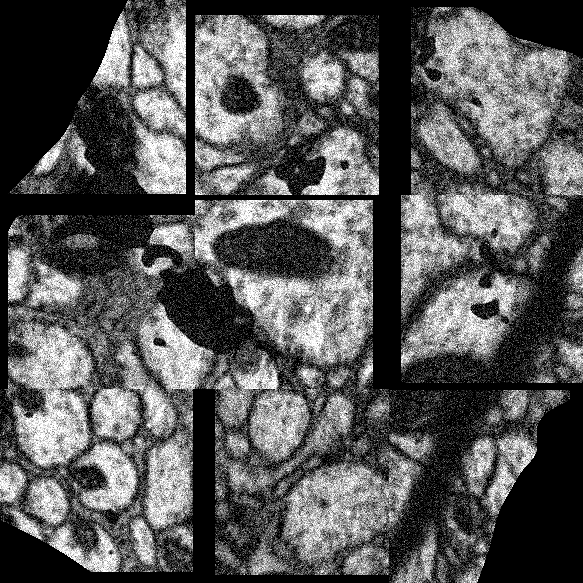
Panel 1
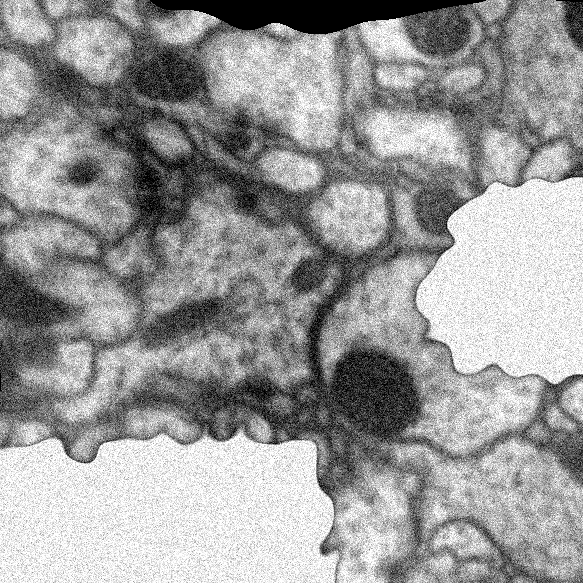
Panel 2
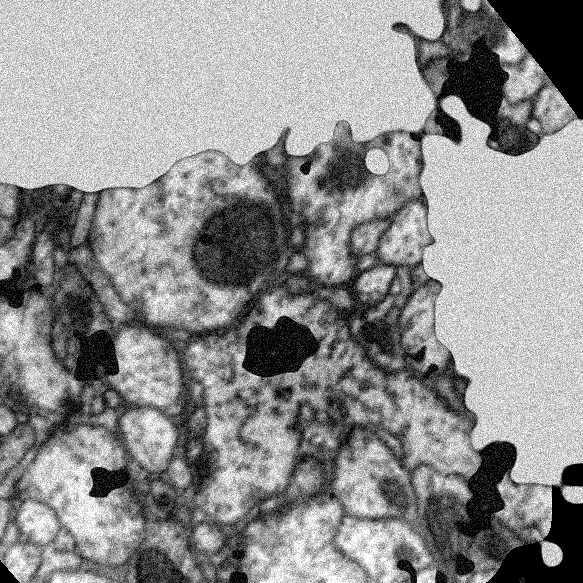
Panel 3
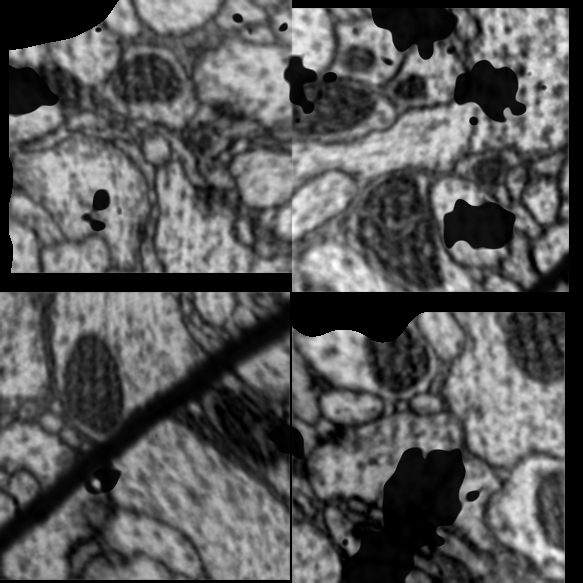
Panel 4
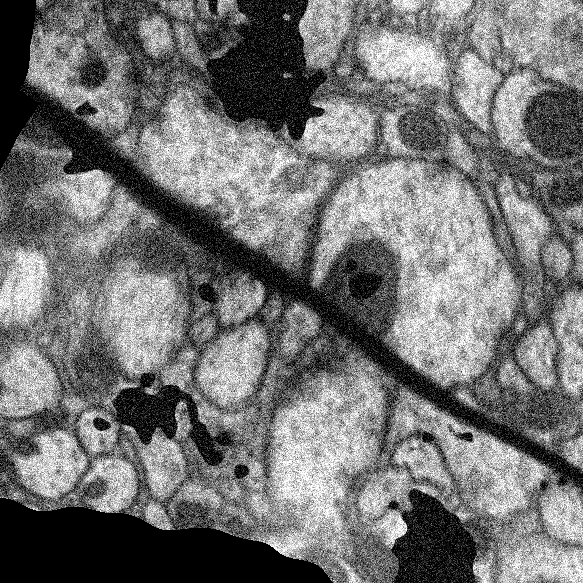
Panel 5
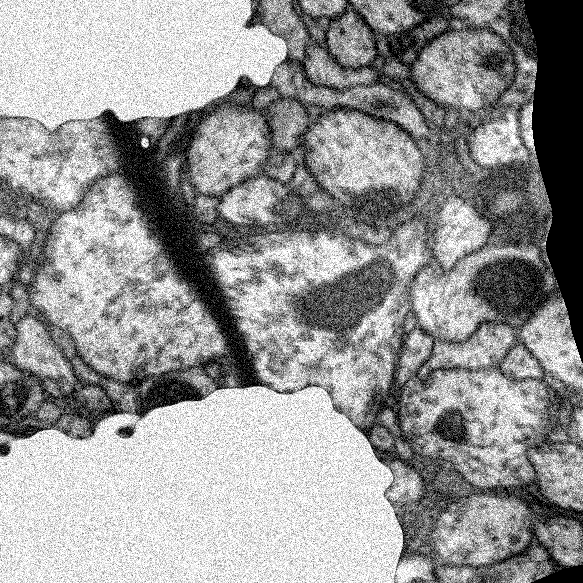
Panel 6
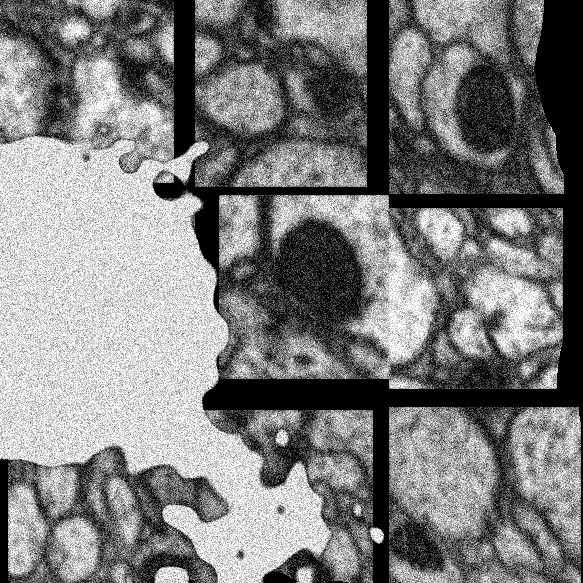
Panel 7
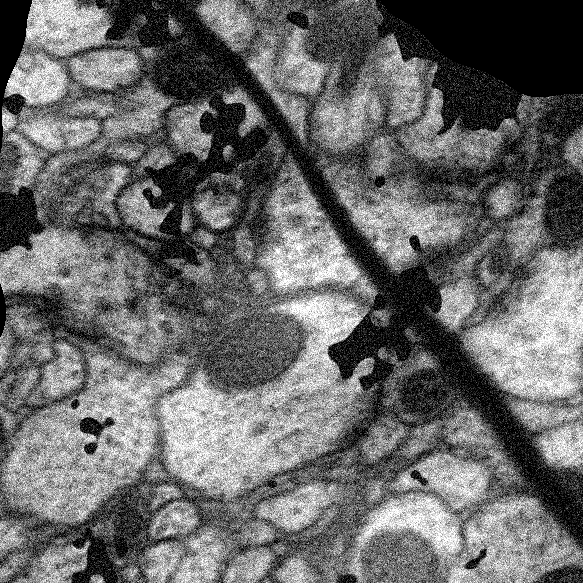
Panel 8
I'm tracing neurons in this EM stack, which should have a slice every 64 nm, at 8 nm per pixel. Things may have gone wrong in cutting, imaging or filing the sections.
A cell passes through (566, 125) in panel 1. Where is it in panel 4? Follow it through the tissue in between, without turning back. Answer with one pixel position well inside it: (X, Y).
(297, 380)

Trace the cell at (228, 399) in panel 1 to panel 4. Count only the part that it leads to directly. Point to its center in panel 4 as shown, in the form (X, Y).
(521, 269)

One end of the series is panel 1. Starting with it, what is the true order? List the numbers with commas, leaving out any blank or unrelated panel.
1, 6, 5, 2, 8, 7, 3, 4

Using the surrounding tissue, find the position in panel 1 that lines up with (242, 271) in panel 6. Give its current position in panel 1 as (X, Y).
(313, 326)

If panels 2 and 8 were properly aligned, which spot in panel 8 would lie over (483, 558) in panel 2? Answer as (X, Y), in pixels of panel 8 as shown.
(40, 387)

